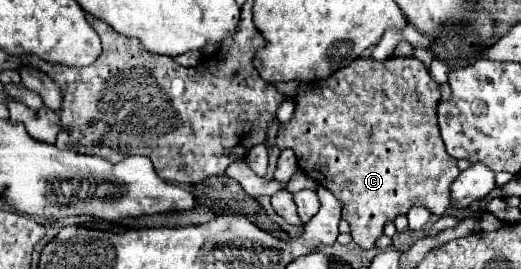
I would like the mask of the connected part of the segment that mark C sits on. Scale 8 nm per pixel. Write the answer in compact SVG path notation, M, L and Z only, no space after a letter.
M393 56L387 60L359 58L329 78L299 82L293 118L279 126L277 146L281 150L291 148L299 168L343 200L343 218L351 226L353 240L361 248L373 248L375 240L383 234L383 226L407 214L415 204L429 208L435 216L443 216L449 208L449 186L459 176L459 168L457 160L447 154L435 126L439 102L439 86L421 60L411 56Z

